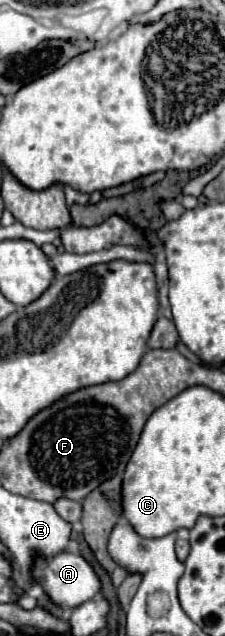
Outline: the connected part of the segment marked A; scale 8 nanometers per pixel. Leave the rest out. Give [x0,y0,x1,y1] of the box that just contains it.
[33,552,101,608]

